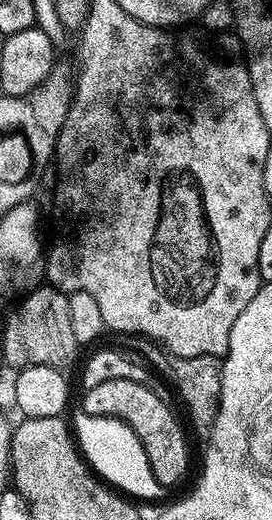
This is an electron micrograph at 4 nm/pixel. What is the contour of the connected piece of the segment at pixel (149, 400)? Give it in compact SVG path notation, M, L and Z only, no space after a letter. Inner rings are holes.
M105 379L82 395L84 397L81 409L88 415L112 417L132 429L145 449L149 467L152 468L158 483L171 487L186 475L187 464L191 461L190 455L187 454L187 437L164 398L149 391L149 387L141 383L133 383L133 379Z

